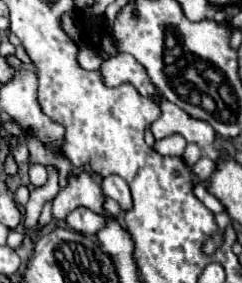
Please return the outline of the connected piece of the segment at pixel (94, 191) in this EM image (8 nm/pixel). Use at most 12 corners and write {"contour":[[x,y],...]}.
{"contour":[[89,171],[53,199],[53,217],[77,207],[103,213],[103,193]]}

